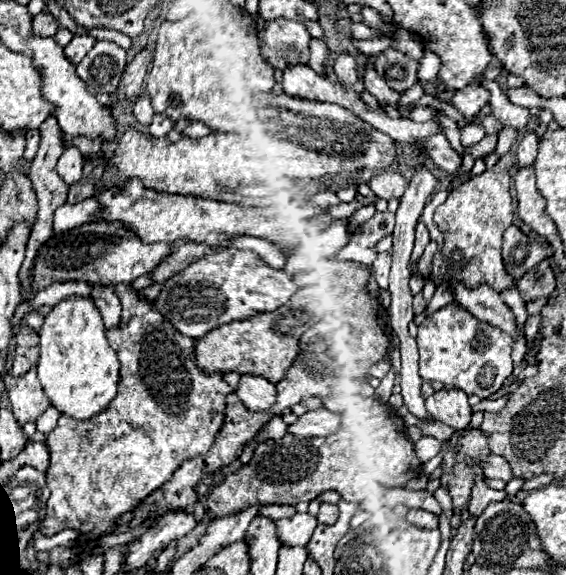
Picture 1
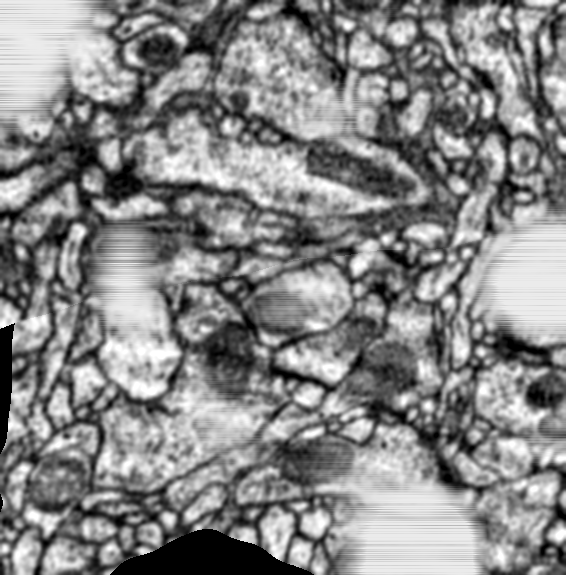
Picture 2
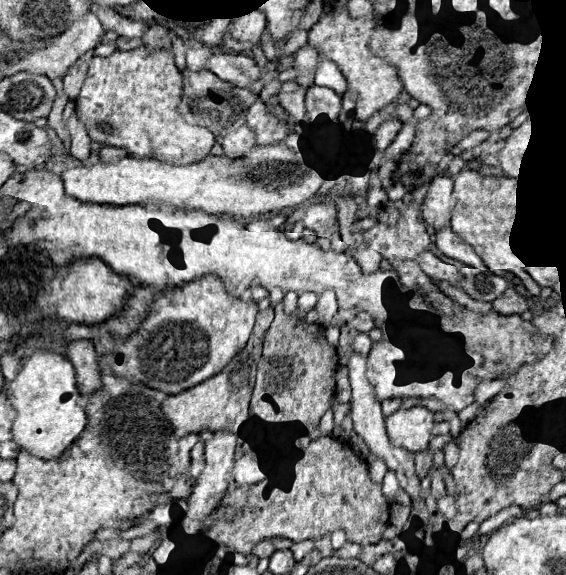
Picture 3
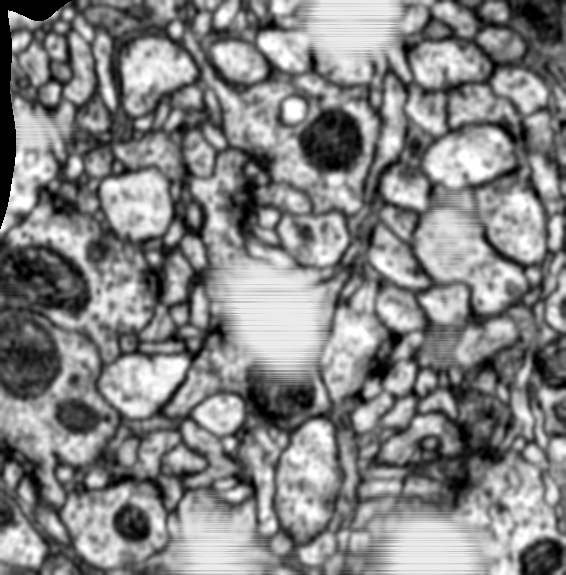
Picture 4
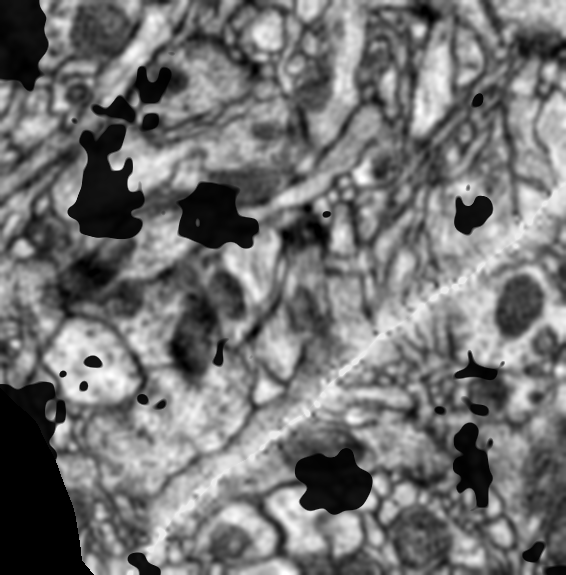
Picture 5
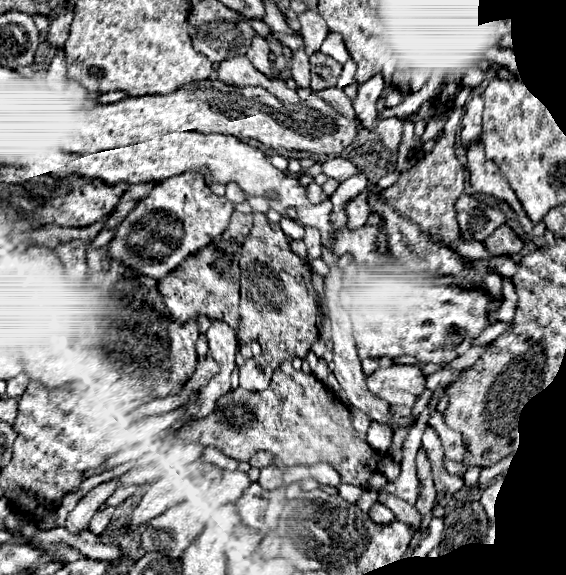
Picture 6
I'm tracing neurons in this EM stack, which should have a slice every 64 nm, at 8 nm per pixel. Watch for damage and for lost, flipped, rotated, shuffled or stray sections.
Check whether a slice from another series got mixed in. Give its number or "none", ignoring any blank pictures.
4

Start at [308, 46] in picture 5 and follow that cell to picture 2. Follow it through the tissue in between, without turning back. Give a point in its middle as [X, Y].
[399, 87]

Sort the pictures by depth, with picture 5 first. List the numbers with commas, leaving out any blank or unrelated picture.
5, 2, 1, 6, 3

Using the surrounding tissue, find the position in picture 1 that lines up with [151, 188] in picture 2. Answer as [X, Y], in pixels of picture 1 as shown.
[101, 193]

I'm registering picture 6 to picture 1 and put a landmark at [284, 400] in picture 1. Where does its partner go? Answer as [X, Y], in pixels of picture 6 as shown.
[239, 343]

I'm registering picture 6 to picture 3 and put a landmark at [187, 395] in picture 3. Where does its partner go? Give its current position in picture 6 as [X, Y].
[172, 278]

